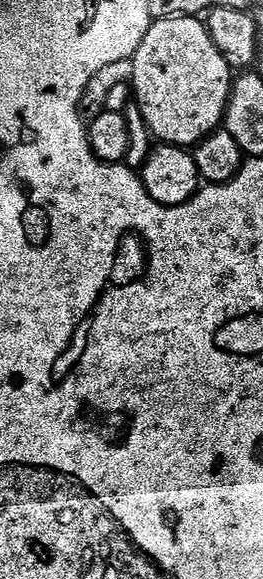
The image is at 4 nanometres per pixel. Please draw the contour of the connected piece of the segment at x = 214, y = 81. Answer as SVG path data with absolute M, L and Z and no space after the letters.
M155 18L133 62L132 95L155 140L190 149L223 126L230 104L232 72L201 18Z

